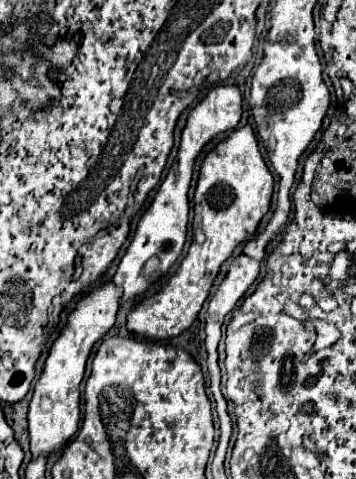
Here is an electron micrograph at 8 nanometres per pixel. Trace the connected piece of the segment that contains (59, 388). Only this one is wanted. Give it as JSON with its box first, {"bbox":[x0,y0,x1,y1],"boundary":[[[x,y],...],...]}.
{"bbox":[29,282,121,456],"boundary":[[[113,282],[93,288],[89,294],[81,296],[77,306],[69,312],[67,324],[61,328],[53,346],[49,348],[49,356],[45,360],[43,372],[35,384],[35,392],[29,404],[29,442],[31,454],[49,456],[53,450],[59,450],[67,444],[67,440],[77,432],[81,420],[81,394],[79,384],[83,380],[85,362],[91,354],[91,348],[97,340],[101,340],[109,328],[115,324],[115,314],[119,310],[121,288]]]}

